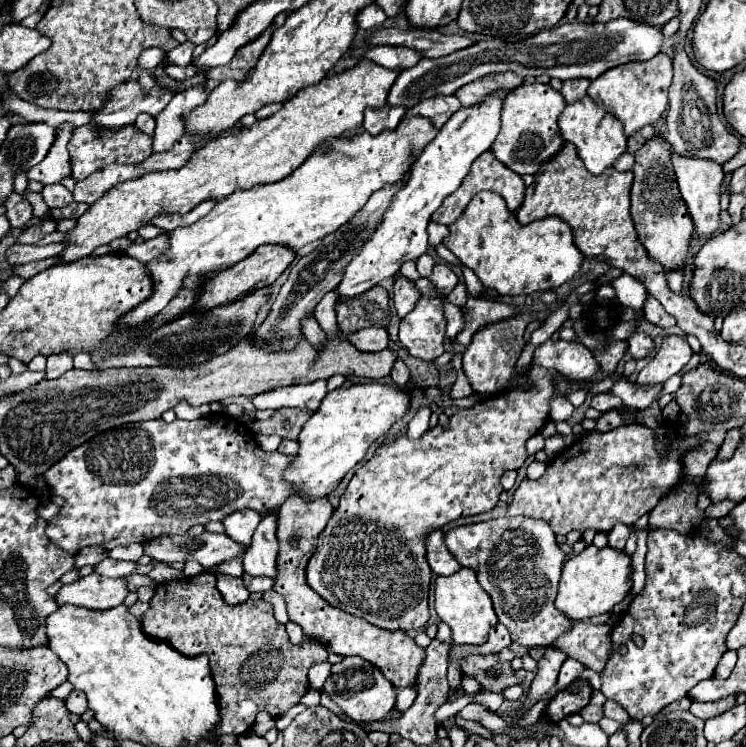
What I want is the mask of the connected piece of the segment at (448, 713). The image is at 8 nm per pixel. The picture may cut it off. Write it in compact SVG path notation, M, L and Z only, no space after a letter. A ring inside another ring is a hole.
M476 693L470 695L465 694L454 701L446 701L436 711L435 720L440 724L444 719L455 716L464 707L472 703L475 695Z

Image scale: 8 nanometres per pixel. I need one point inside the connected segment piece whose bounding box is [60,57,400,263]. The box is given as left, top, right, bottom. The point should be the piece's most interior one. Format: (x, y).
(270, 150)

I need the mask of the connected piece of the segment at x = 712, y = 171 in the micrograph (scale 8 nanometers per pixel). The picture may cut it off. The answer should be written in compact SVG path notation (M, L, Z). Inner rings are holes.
M672 151L672 165L676 173L676 181L682 193L682 199L688 205L688 211L692 215L692 221L696 223L696 235L710 237L720 229L720 181L724 177L722 165L712 159L696 159L678 155Z

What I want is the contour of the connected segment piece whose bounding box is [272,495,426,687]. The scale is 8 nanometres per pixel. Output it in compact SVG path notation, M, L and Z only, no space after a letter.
M290 495L278 509L278 559L276 559L276 577L274 577L274 591L280 593L288 605L290 621L298 623L308 637L314 637L318 641L324 641L330 645L332 653L338 655L358 655L372 665L376 665L388 681L394 683L394 687L406 687L406 683L412 683L416 679L416 673L426 657L426 651L420 649L414 639L410 639L402 631L386 631L370 625L368 621L354 617L342 609L330 607L320 595L316 595L306 585L306 563L312 557L318 535L324 531L328 519L332 517L334 509L328 501L328 497L318 497L312 501L306 501L300 495Z

